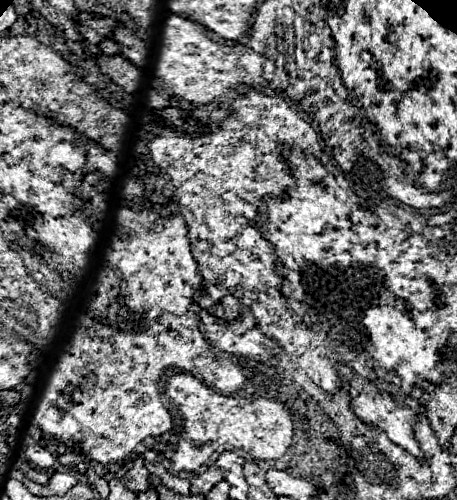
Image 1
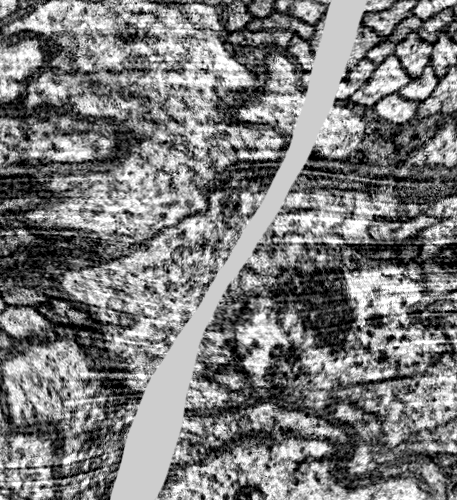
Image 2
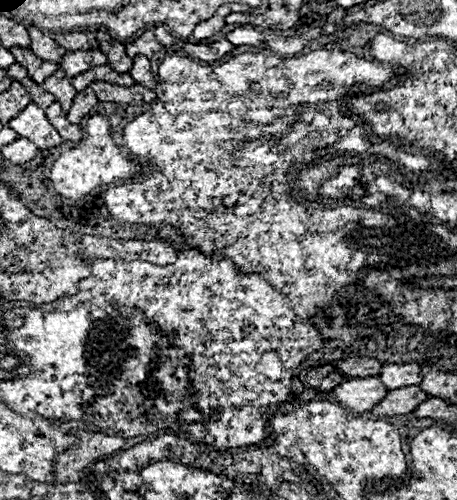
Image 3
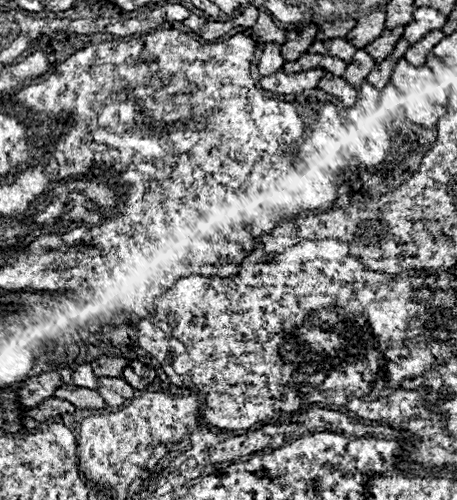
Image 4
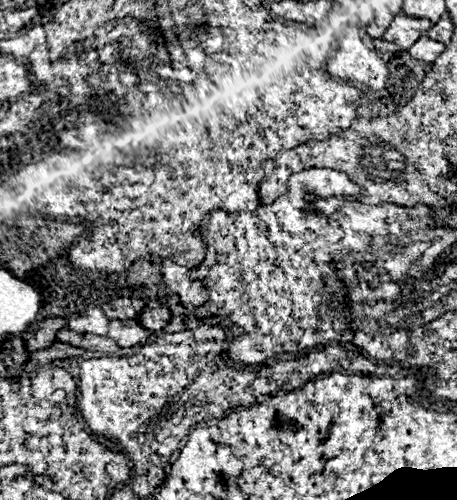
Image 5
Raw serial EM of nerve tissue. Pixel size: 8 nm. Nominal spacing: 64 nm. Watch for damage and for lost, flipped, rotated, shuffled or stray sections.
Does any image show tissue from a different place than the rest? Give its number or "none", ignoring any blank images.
none

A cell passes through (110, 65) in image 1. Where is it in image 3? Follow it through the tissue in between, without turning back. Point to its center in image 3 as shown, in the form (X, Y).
(455, 389)

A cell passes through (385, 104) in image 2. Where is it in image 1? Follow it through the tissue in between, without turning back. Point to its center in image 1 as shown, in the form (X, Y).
(284, 483)

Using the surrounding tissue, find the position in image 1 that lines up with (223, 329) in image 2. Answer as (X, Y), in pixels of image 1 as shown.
(277, 208)

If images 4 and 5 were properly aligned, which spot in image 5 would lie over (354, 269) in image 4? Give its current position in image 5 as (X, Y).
(366, 196)

